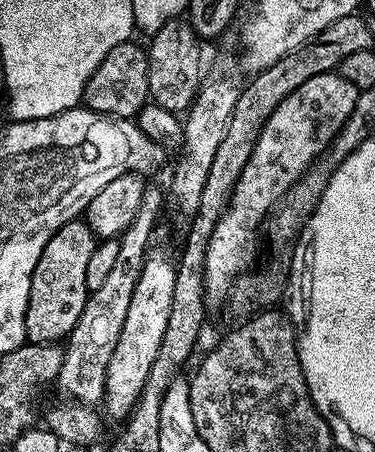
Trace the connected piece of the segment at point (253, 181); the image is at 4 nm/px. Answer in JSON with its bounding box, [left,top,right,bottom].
[204,73,359,307]

